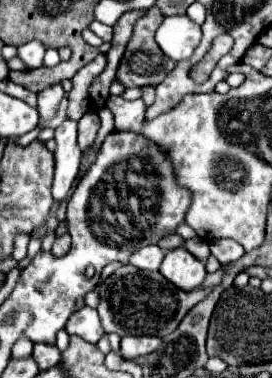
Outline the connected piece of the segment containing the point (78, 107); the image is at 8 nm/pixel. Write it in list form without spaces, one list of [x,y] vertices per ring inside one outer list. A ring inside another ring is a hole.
[[[99,54],[93,62],[85,64],[73,76],[73,90],[69,92],[69,118],[79,120],[89,110],[89,84],[95,76],[99,76],[105,68],[105,54]]]

